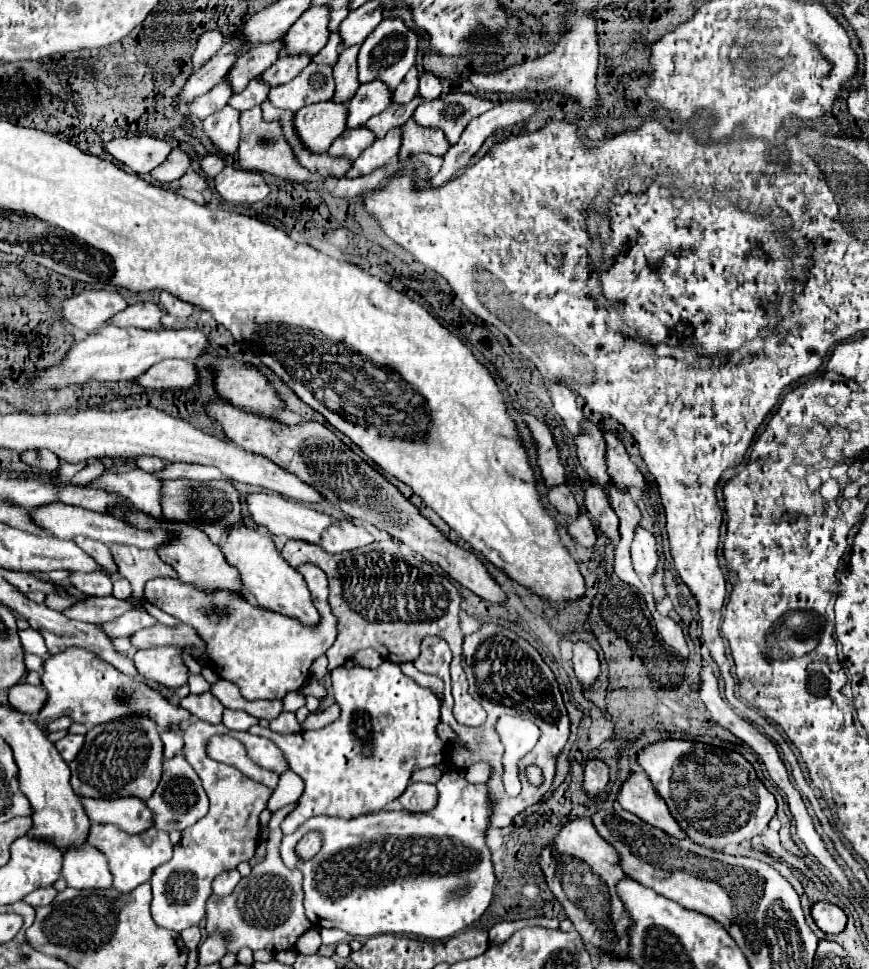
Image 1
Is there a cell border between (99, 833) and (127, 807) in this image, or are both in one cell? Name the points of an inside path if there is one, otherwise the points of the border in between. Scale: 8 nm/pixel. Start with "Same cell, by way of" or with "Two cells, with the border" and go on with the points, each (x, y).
Two cells, with the border (91, 823), (113, 824), (114, 826), (121, 828), (124, 832), (128, 832), (128, 834), (141, 834), (142, 832), (148, 831), (151, 827), (153, 827)

